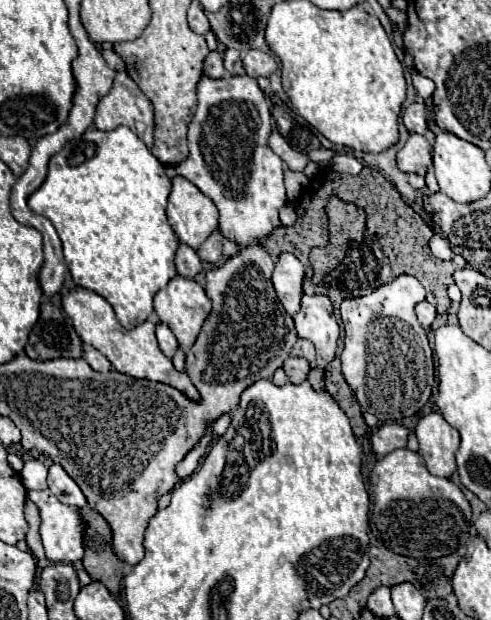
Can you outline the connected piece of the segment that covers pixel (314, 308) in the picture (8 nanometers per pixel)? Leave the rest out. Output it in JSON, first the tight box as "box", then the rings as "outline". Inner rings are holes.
{"box":[293,295,339,369],"outline":[[[313,295],[301,299],[301,311],[293,317],[297,337],[309,339],[317,349],[317,365],[325,369],[337,349],[339,323],[333,313],[333,305],[325,295]]]}

